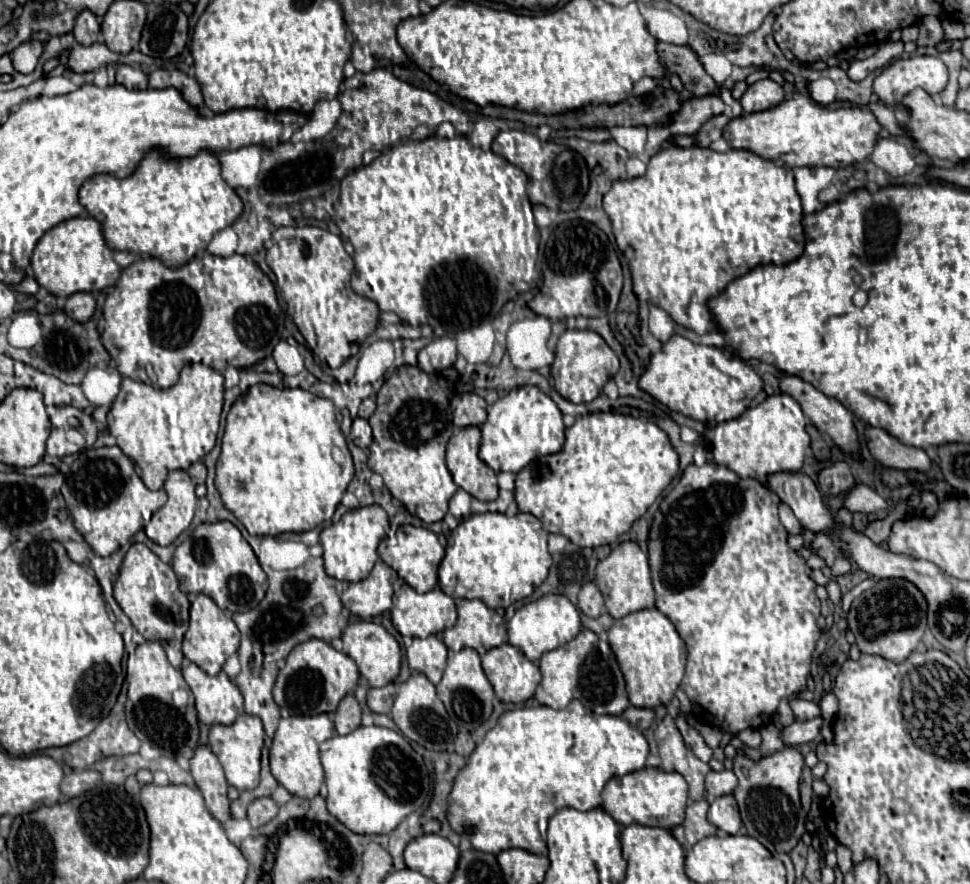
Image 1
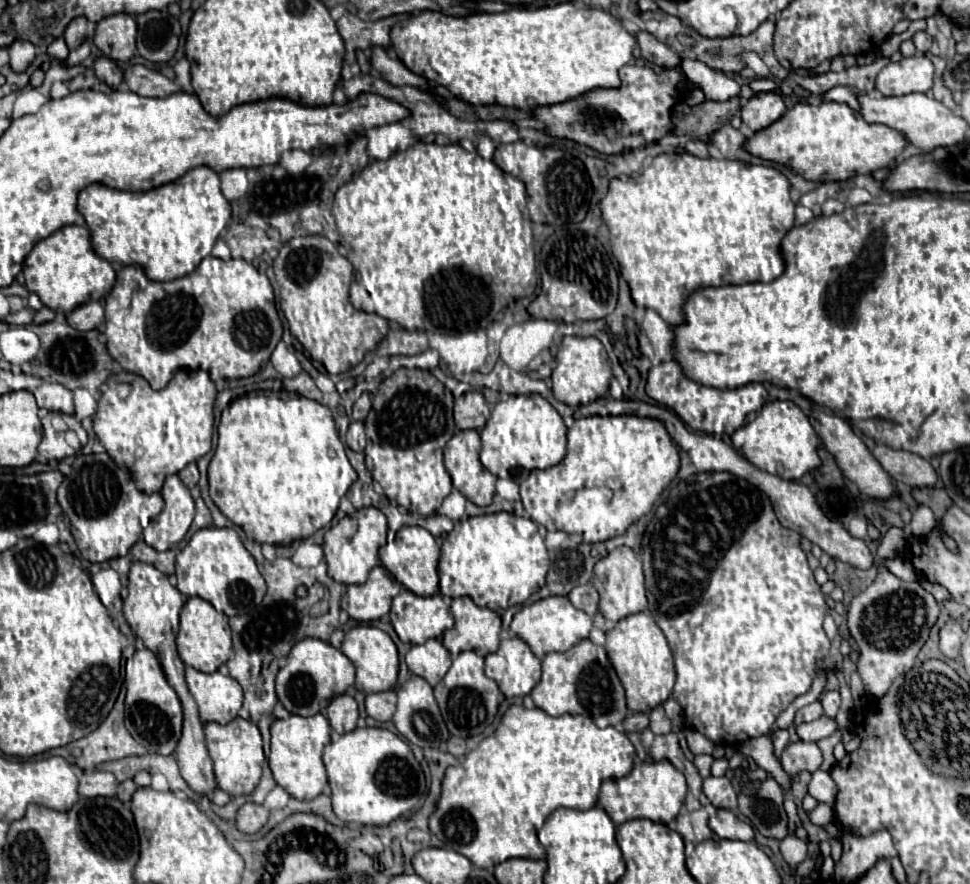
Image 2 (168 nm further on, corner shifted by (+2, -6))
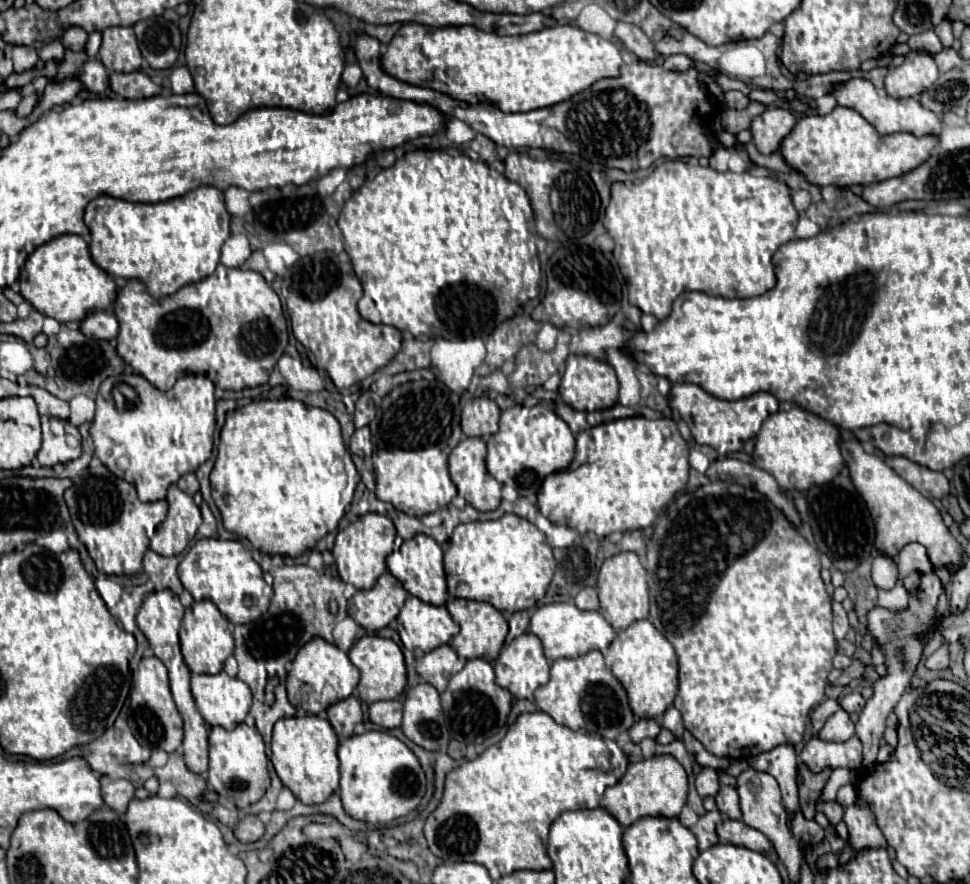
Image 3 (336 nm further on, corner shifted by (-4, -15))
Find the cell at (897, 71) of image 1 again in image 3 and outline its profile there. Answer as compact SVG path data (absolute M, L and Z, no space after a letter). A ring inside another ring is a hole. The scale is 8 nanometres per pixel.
M911 51L905 61L885 77L885 91L891 97L917 97L937 81L937 63L931 55Z

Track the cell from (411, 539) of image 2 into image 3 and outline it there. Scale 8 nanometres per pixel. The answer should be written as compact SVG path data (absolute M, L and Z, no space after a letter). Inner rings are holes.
M415 535L409 541L403 541L398 551L387 557L387 568L411 593L413 597L419 597L425 603L431 605L445 605L447 603L447 583L445 583L445 571L443 571L443 549L437 545L437 541L429 535Z

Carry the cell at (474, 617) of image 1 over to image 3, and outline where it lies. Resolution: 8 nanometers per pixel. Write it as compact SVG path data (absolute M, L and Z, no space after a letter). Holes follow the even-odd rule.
M453 599L447 603L447 611L453 617L455 623L459 623L459 633L451 639L451 647L457 651L459 659L485 659L485 661L493 661L499 651L501 645L507 637L507 621L501 615L501 611L497 611L491 603L483 603L483 601L469 601L469 599Z

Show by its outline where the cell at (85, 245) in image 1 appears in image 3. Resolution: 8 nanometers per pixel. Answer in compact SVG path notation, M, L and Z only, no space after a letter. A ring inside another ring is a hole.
M59 235L37 247L21 269L19 285L25 301L29 301L41 315L53 317L59 323L81 321L87 313L103 311L117 299L113 279L93 263L89 245L79 235Z

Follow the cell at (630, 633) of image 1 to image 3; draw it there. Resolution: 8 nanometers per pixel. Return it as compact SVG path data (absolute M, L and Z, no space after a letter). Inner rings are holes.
M641 619L619 631L605 651L605 663L625 687L635 717L655 719L673 705L677 695L677 655L673 645L653 627L649 619Z

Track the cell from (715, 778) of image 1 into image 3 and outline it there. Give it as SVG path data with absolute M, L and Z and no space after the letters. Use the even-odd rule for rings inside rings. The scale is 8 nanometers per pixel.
M721 785L719 793L715 795L717 807L721 813L725 813L729 819L741 819L741 809L739 809L739 795L735 787L731 785Z

